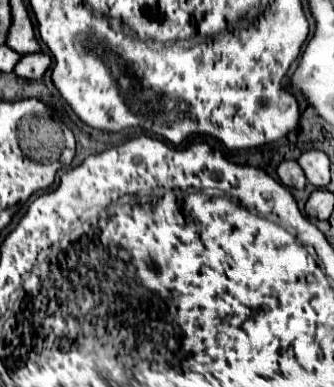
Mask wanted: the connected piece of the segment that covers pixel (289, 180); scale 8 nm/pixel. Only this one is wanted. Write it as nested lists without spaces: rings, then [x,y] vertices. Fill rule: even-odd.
[[[285,160],[277,166],[277,174],[281,178],[281,182],[289,188],[305,188],[307,180],[305,180],[305,172],[303,168],[295,162],[295,160]]]

